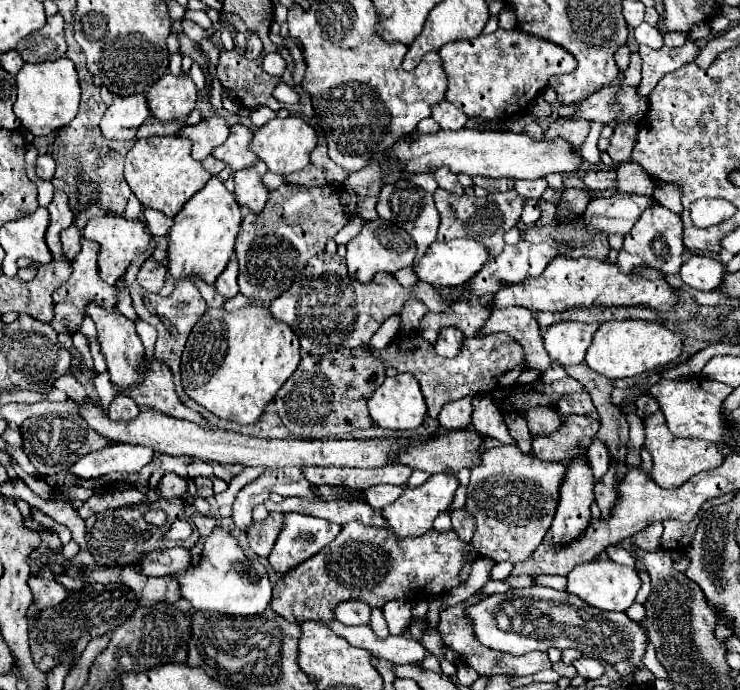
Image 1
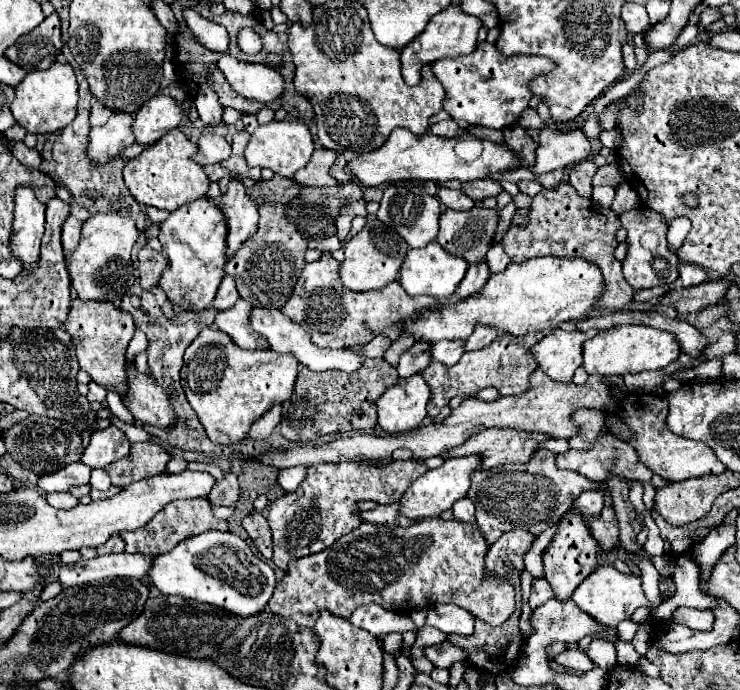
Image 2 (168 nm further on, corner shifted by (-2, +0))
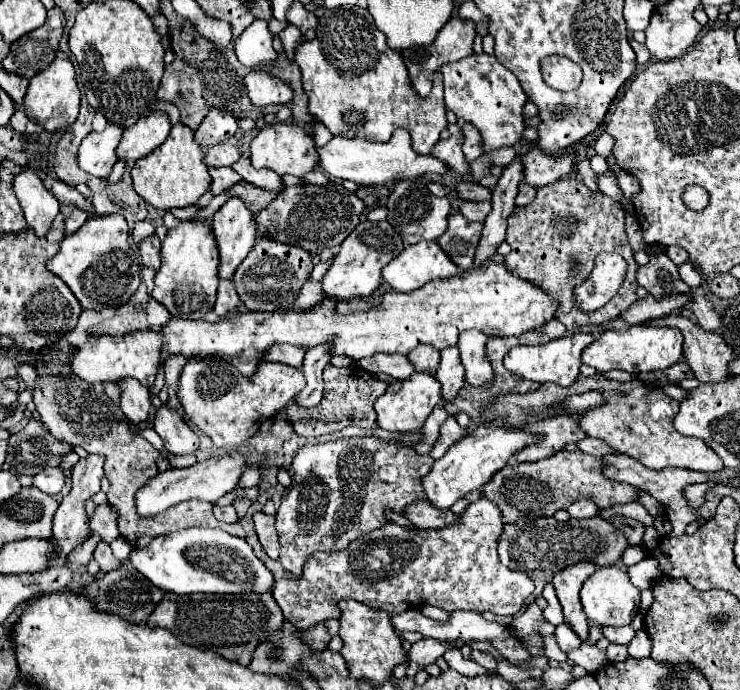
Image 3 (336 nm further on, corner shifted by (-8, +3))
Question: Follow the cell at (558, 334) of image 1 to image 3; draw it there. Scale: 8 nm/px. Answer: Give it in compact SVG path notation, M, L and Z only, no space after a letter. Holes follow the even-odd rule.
M574 333L568 337L560 337L554 341L548 341L544 345L520 345L514 347L506 353L504 357L504 365L506 369L510 369L512 373L518 373L520 377L526 377L530 381L538 381L538 383L546 383L552 381L556 385L568 387L576 381L576 377L580 375L580 353L586 345L590 345L594 341L594 337L590 333Z

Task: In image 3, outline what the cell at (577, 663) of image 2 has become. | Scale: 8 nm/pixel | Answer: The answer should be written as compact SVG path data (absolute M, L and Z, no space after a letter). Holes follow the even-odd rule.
M566 623L558 625L554 635L556 635L558 647L560 647L562 651L572 651L572 649L578 649L578 647L582 645L582 639L580 639L580 637L572 631L572 627L570 627L570 625L566 625Z

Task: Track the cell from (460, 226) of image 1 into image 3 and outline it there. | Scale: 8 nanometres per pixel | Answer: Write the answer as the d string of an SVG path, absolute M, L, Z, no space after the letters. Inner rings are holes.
M454 213L448 217L448 229L438 239L438 245L460 269L468 269L474 261L474 253L476 253L476 245L480 241L482 229L484 229L484 223L466 221L462 213Z

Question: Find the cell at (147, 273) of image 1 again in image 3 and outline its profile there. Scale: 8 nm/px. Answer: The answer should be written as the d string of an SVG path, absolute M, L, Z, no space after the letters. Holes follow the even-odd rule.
M150 235L142 243L138 243L138 247L140 247L144 267L150 267L150 269L158 271L160 269L160 247L162 247L162 243L154 235Z

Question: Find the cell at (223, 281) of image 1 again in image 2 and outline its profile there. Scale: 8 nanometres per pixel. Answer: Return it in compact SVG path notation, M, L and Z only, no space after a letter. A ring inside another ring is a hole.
M224 276L222 284L220 284L218 292L216 292L216 298L214 298L212 306L216 310L226 310L226 308L232 308L238 298L240 296L238 296L238 290L236 290L236 282L230 276Z

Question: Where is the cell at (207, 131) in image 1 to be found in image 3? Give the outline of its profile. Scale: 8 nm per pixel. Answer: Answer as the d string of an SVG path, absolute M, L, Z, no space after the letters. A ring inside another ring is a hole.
M220 143L220 145L208 147L204 155L204 163L208 167L226 167L238 161L238 157L240 157L240 151L232 143Z

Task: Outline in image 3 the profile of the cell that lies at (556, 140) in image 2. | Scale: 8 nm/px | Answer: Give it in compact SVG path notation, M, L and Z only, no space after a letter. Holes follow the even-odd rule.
M532 147L524 157L524 183L542 187L550 185L556 179L566 177L572 171L576 153L566 153L566 155L548 155L536 147Z

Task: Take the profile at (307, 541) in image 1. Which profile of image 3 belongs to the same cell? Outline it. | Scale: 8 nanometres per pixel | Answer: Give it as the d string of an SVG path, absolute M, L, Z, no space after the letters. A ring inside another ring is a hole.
M374 437L340 439L324 445L306 445L298 451L290 465L292 485L286 489L276 513L276 531L280 537L280 563L286 571L302 575L304 561L318 551L344 549L352 539L366 535L378 525L386 523L384 507L402 513L406 503L422 499L422 477L432 469L434 459L430 455L418 455L414 449L398 447Z

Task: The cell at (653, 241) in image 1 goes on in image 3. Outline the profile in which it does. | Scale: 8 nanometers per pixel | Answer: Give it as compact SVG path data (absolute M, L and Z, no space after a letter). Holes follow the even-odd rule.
M664 251L650 253L650 261L638 267L636 279L654 297L690 291L690 287L678 275L678 265Z

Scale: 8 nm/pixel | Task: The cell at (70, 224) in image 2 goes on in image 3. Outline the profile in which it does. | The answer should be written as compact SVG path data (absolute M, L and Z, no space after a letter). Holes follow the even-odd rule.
M74 209L66 219L66 235L76 233L86 223L86 219L88 219L88 213L84 209Z

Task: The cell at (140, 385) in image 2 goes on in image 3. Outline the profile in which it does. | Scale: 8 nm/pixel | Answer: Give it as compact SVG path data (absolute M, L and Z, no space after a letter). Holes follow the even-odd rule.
M162 405L154 419L152 419L154 431L164 439L164 447L172 455L186 455L194 453L198 449L198 437L194 431L186 425L184 417L176 413L174 409Z

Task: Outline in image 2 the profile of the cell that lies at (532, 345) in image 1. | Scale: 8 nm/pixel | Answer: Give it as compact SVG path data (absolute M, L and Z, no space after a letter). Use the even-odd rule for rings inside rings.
M478 326L474 332L472 332L472 336L468 336L466 340L464 340L464 350L480 350L480 348L484 348L484 346L488 346L494 338L496 338L496 328L488 328L488 326Z

